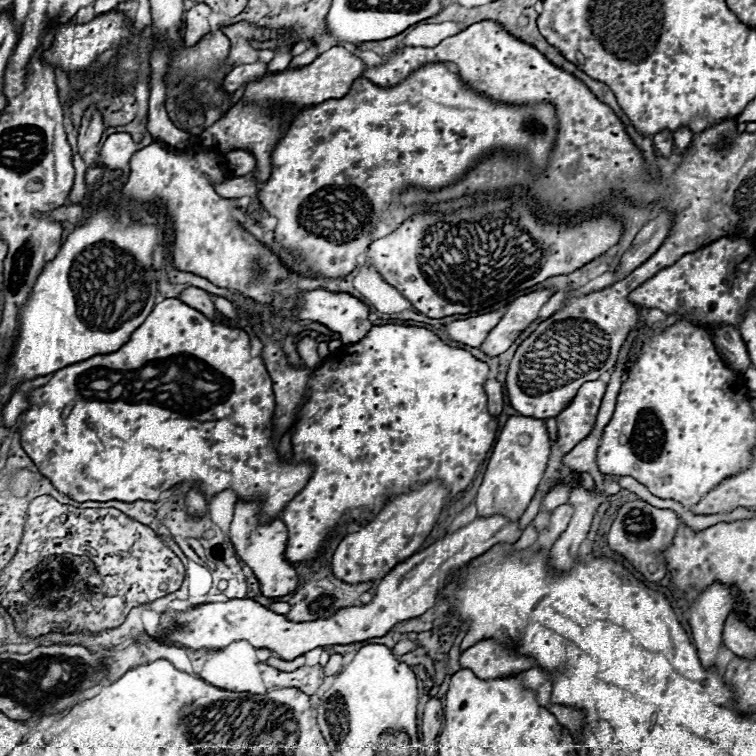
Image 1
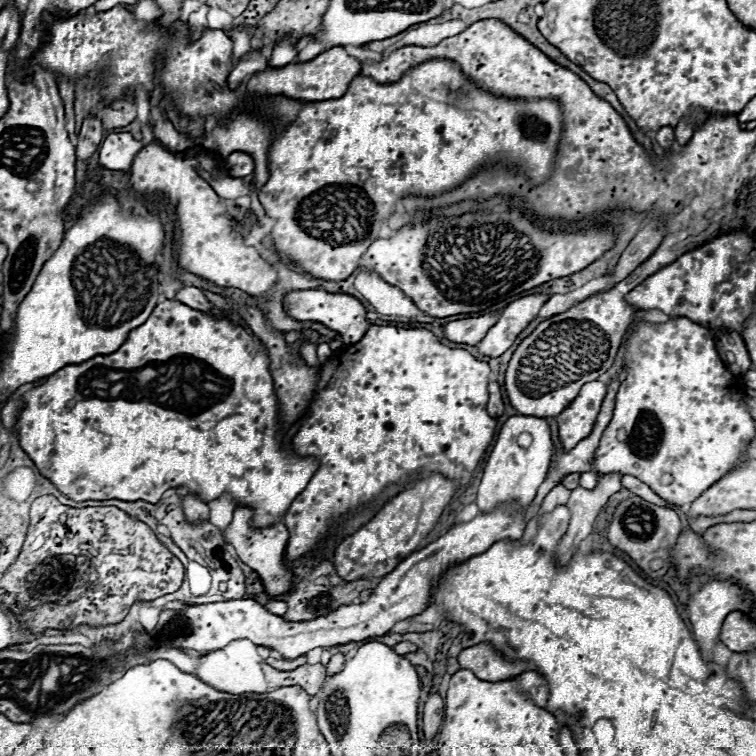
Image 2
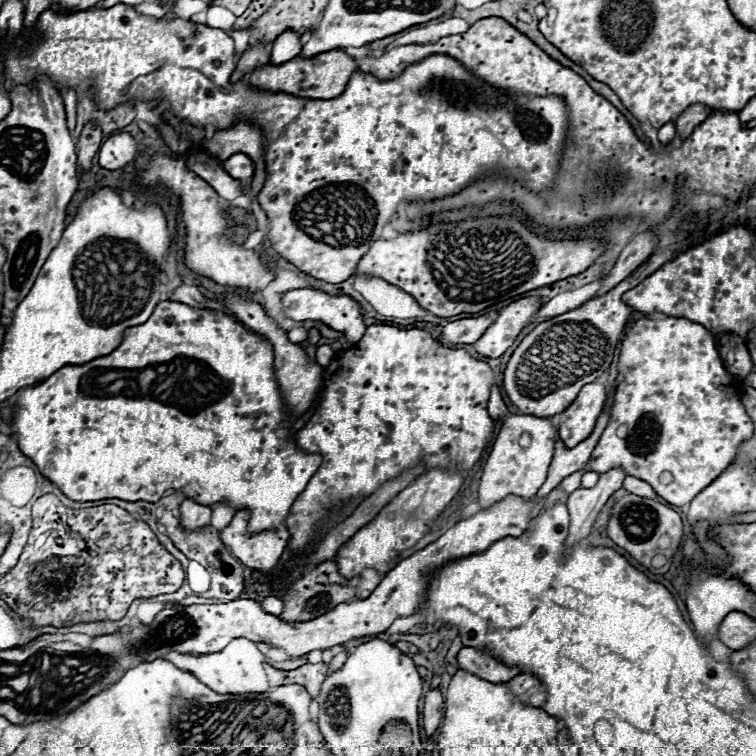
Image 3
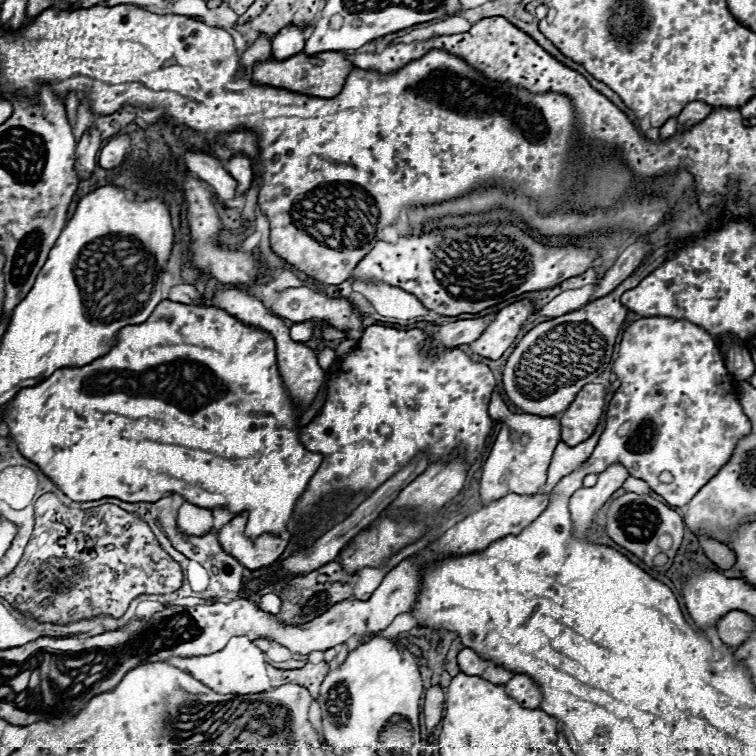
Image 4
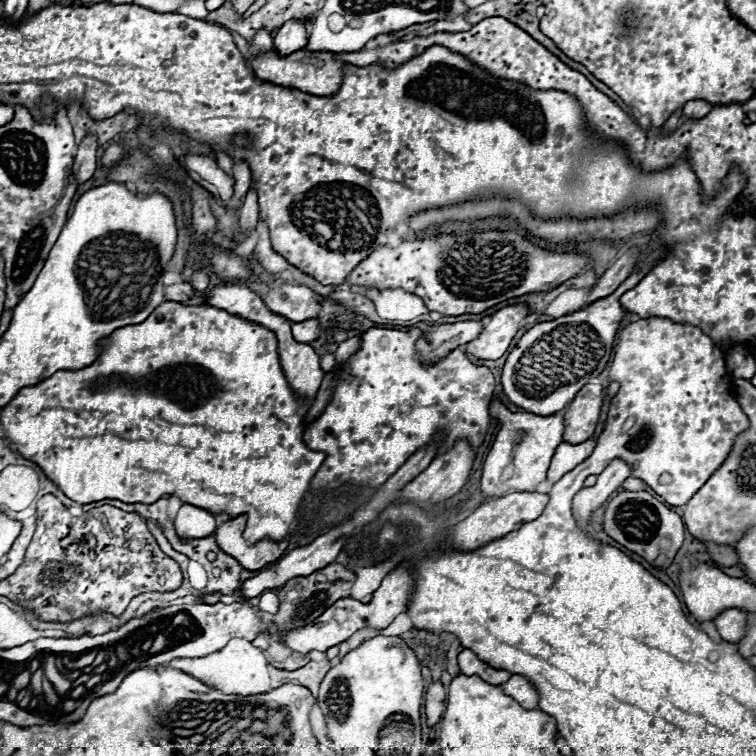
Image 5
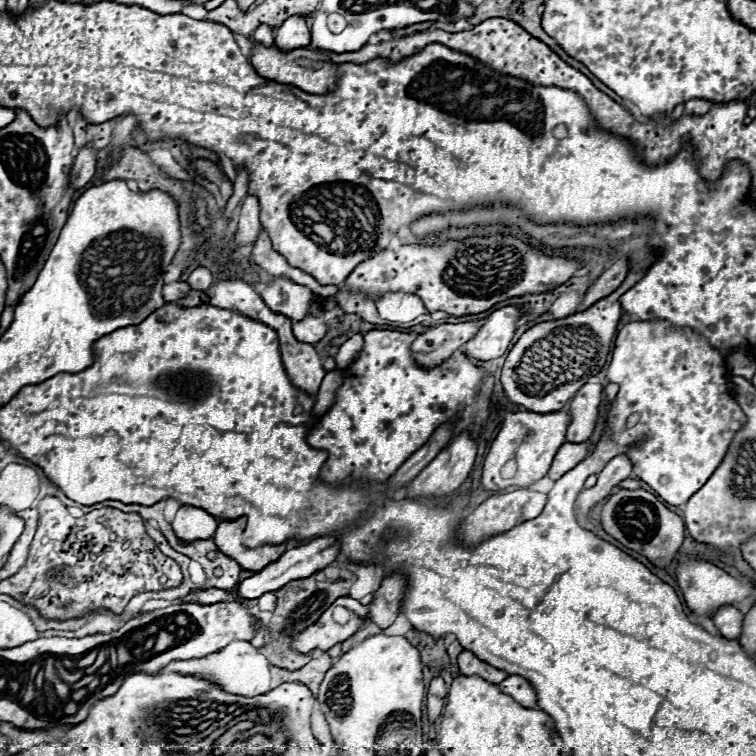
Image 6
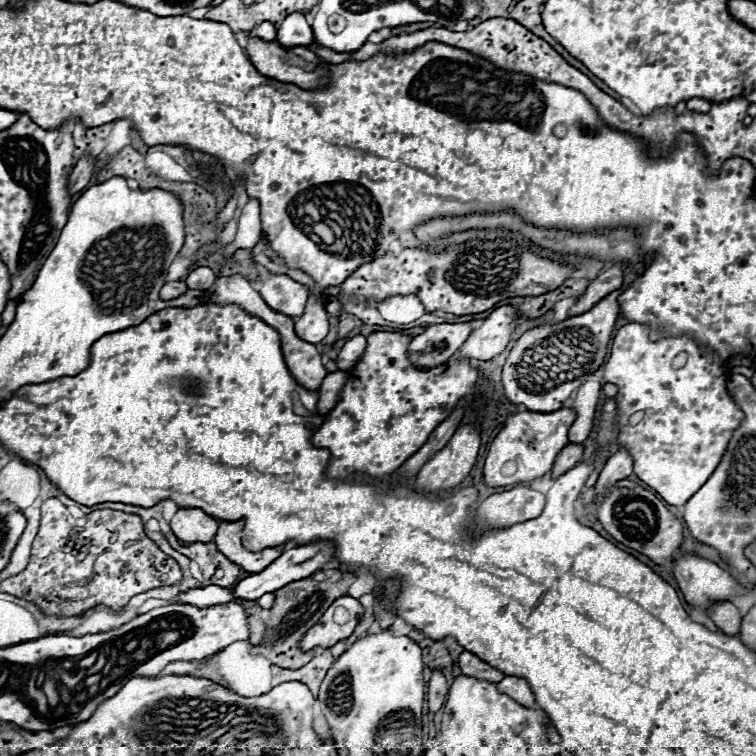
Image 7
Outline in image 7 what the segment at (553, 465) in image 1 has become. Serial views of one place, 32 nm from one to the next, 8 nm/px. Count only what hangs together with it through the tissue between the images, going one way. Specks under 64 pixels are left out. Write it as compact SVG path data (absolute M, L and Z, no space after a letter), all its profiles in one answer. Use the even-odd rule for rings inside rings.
M584 382L576 390L572 400L572 410L576 412L576 420L568 432L568 440L572 444L580 444L588 438L594 424L594 416L596 416L596 406L600 400L600 390L602 386L598 382Z

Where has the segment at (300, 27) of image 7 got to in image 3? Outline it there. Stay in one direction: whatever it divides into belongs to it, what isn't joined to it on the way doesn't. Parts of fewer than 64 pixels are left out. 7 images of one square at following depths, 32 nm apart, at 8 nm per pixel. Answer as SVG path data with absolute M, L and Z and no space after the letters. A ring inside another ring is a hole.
M284 30L272 44L272 64L282 64L284 60L292 60L292 56L298 56L302 52L300 34L296 30Z

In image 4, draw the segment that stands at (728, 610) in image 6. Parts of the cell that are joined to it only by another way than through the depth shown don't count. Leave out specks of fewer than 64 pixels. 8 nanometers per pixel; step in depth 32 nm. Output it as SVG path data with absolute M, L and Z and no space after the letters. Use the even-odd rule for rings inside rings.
M730 610L716 622L716 628L724 644L738 648L754 630L754 622L746 612Z

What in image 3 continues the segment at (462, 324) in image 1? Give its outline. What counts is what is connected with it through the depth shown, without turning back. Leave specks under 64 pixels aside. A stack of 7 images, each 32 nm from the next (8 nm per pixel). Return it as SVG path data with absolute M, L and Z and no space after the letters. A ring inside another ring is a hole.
M486 314L486 316L480 316L480 318L464 318L464 320L450 322L442 328L440 342L474 344L486 332L486 328L494 322L494 318L496 318L494 314Z

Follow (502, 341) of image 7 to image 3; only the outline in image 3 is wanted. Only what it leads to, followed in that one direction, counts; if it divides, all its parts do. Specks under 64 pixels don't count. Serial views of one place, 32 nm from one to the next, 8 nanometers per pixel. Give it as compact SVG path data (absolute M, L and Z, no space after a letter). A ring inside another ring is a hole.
M522 298L506 308L500 310L494 324L488 326L488 330L482 334L478 342L474 342L474 350L480 356L488 358L500 358L516 340L520 330L528 324L528 320L540 310L538 298Z

